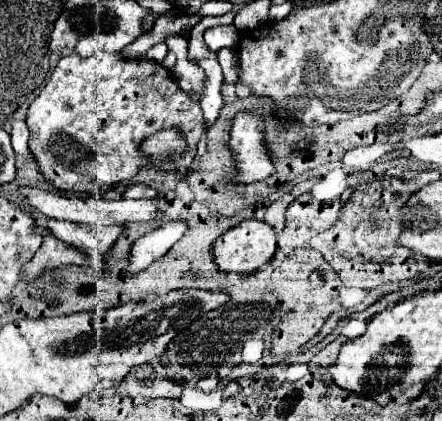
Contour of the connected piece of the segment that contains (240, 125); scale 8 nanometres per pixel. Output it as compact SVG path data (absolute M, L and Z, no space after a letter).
M242 111L234 117L230 147L238 165L238 175L232 179L236 183L262 181L274 173L274 163L264 147L260 115L262 111Z

